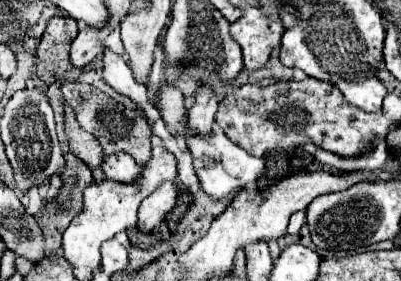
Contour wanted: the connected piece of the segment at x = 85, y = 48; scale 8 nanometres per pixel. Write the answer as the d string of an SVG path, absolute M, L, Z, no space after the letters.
M111 24L107 28L103 28L103 30L97 30L97 28L81 30L77 34L75 42L71 44L71 52L69 52L71 64L75 68L85 68L87 64L91 64L91 60L103 52L103 48L105 48L103 40L109 36L111 30L113 30Z

